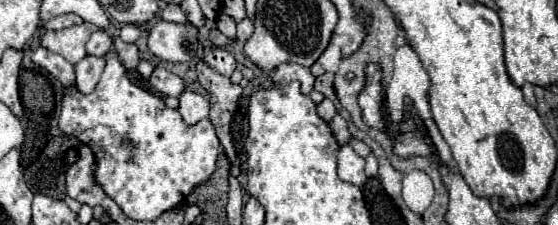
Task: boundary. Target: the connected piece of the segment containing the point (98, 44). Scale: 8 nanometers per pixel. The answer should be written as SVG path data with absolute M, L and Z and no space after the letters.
M95 30L87 42L87 54L89 56L107 56L111 48L111 38L107 36L105 30Z

